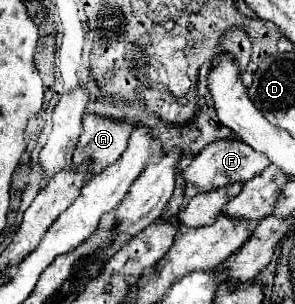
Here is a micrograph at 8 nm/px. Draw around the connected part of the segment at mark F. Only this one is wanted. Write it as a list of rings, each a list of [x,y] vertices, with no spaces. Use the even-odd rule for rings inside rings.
[[[225,138],[225,140],[217,140],[213,144],[207,144],[193,158],[193,162],[183,170],[183,178],[185,178],[187,184],[199,186],[199,192],[207,192],[207,190],[213,190],[213,188],[219,188],[219,186],[227,186],[229,182],[247,182],[253,176],[257,176],[269,164],[271,162],[269,162],[269,158],[265,158],[265,154],[253,150],[243,140]]]

